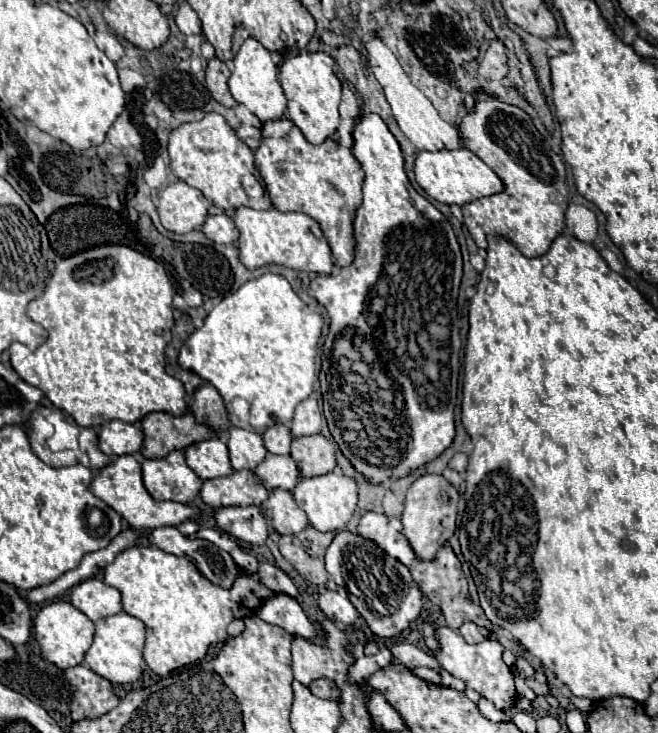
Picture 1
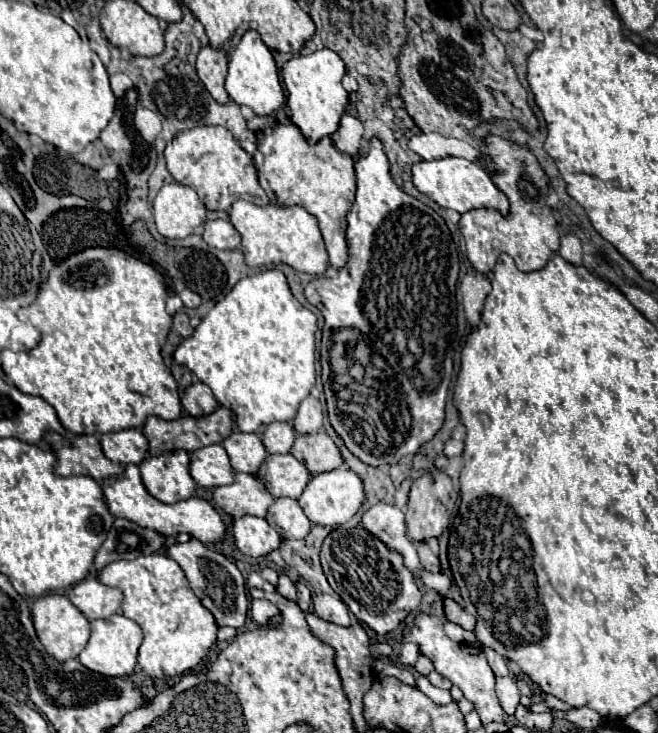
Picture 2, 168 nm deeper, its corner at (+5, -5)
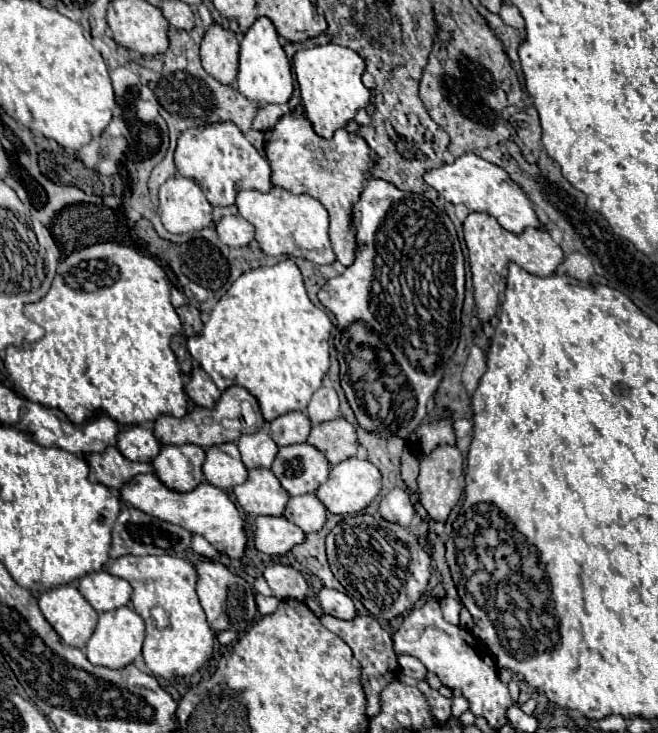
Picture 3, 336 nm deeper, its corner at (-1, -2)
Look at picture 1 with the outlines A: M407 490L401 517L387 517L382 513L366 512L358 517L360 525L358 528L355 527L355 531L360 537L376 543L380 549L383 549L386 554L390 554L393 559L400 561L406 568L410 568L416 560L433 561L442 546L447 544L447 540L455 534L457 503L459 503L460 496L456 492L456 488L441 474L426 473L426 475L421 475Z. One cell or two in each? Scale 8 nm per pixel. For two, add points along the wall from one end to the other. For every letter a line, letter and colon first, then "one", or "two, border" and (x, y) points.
A: two, border (399, 517), (402, 526), (401, 533), (408, 541), (417, 559)

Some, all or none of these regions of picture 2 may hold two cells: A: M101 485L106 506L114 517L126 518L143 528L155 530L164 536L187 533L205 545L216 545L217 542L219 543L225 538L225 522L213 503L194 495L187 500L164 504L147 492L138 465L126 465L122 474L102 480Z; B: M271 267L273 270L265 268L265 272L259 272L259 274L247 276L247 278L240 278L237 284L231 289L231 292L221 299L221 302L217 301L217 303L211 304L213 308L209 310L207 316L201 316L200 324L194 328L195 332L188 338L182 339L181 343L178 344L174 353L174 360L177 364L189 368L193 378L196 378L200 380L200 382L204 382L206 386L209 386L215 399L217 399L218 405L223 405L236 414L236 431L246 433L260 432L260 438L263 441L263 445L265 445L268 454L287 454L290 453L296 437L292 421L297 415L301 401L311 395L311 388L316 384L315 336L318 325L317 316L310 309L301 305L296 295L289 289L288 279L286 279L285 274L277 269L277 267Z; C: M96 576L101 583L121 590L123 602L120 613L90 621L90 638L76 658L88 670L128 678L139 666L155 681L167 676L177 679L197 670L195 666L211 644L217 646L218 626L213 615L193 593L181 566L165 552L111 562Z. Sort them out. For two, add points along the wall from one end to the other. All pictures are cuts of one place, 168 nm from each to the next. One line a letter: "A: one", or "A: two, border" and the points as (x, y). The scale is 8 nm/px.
A: one
B: two, border (291, 423), (288, 421), (273, 421), (260, 432)
C: two, border (120, 612), (132, 619), (142, 632), (142, 641), (137, 650), (138, 665)

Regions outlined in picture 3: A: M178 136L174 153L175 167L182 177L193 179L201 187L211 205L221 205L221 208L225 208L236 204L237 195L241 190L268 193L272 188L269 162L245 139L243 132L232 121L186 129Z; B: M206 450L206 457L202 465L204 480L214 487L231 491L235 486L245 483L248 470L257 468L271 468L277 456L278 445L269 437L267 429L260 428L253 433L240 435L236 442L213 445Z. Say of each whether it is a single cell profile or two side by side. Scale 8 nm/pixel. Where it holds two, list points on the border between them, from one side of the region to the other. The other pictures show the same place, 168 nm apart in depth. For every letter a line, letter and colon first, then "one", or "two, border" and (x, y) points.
A: one
B: two, border (236, 442), (240, 459), (247, 470)

